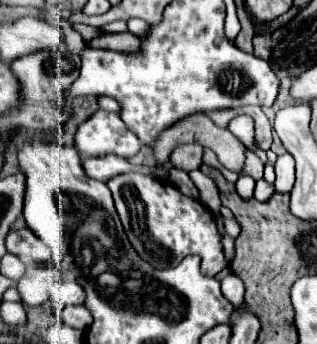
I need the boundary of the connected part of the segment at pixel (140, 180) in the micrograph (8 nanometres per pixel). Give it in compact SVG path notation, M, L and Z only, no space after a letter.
M117 174L107 180L107 188L113 194L117 214L123 230L133 244L135 252L153 268L165 270L177 266L185 256L201 256L201 274L215 276L225 268L221 232L215 224L215 214L209 212L199 200L181 194L171 182L143 176L143 174Z

